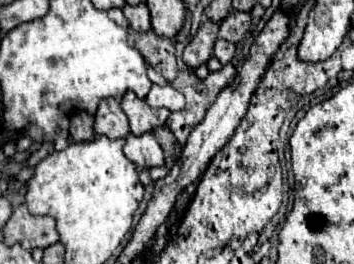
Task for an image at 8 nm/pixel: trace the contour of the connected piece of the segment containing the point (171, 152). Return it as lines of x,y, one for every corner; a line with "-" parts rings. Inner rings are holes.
161,126
161,128
155,128
153,130
157,142
161,144
163,152
165,152
165,166
171,168
175,164
175,160
179,158
179,152
181,152
181,146
177,144
173,132
167,128
167,126

